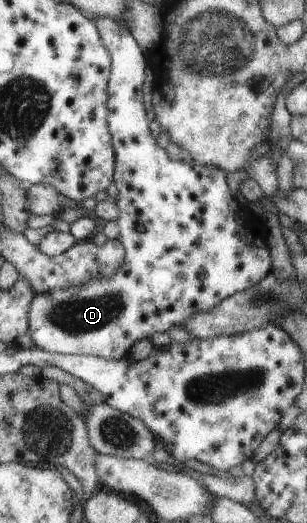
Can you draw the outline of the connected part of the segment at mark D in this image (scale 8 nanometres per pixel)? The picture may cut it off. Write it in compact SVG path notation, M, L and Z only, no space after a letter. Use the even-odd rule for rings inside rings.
M100 16L99 18L92 19L92 21L95 23L102 45L106 48L106 51L111 57L111 68L106 86L106 121L114 154L113 183L118 191L117 199L114 202L118 210L118 217L115 219L119 231L117 240L122 244L124 257L122 258L121 265L117 267L117 270L111 276L104 276L101 280L92 280L88 283L83 283L81 286L52 288L51 290L34 294L28 306L26 331L28 335L30 335L33 344L37 348L46 350L47 352L98 356L104 359L120 359L124 357L124 354L128 353L128 349L134 341L138 341L138 339L142 339L143 337L148 337L148 335L151 337L152 333L162 333L162 331L166 331L168 327L176 326L174 323L178 323L178 321L190 317L192 313L208 311L212 305L220 303L224 297L228 297L228 295L232 295L232 293L236 293L236 291L242 291L242 289L246 289L246 287L258 283L260 279L270 273L272 268L270 267L270 253L266 241L267 226L265 222L254 217L254 215L252 215L244 205L241 205L234 196L230 196L228 187L226 186L226 172L214 166L201 166L194 161L192 164L195 165L188 165L188 163L182 163L182 161L168 159L166 154L168 155L168 151L172 152L172 149L162 149L158 147L156 140L150 136L148 132L149 122L146 120L144 107L142 107L141 91L144 69L146 69L147 63L140 46L132 37L127 26L119 24L116 20L106 16Z

